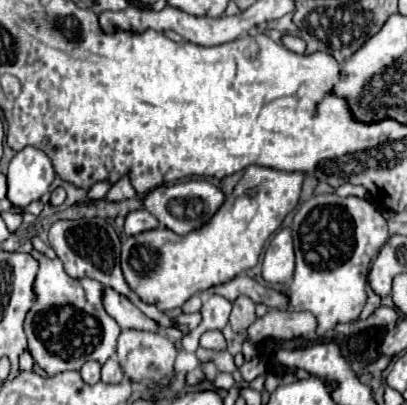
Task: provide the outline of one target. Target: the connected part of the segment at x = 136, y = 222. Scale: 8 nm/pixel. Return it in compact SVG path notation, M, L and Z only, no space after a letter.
M134 210L126 216L126 224L124 224L124 232L128 236L134 236L134 234L140 234L140 232L146 232L146 230L154 230L158 228L160 222L148 212L148 210Z

